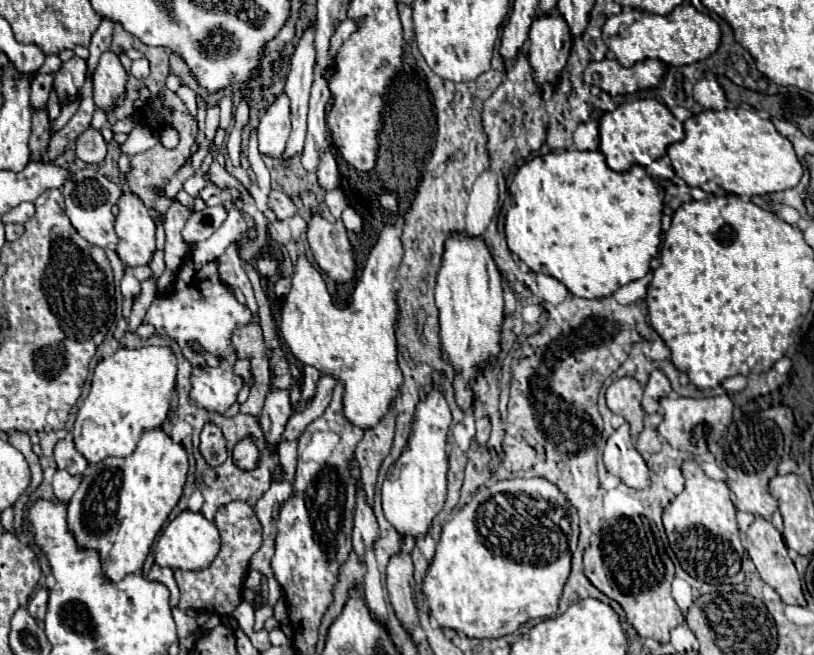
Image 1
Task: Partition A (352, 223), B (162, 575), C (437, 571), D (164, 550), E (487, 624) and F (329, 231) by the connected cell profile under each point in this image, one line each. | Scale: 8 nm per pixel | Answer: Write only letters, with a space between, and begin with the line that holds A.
A
B
C E
D
F

